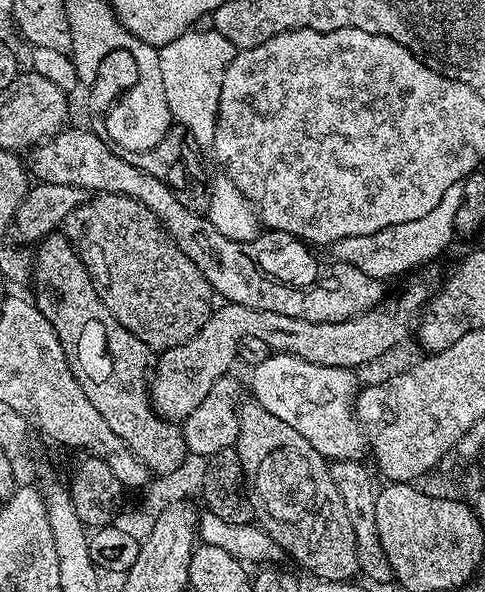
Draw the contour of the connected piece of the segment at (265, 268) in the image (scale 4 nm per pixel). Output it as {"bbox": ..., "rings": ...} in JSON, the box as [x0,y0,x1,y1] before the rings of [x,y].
{"bbox":[30,126,384,322],"rings":[[[83,126],[71,127],[64,127],[30,153],[30,175],[44,184],[77,186],[89,194],[111,192],[141,202],[141,206],[157,214],[163,229],[175,239],[175,245],[185,258],[201,270],[212,293],[216,297],[223,296],[219,298],[226,303],[249,306],[253,310],[273,310],[305,322],[345,322],[370,308],[380,307],[384,299],[382,279],[367,276],[352,264],[326,264],[318,260],[307,241],[298,240],[293,234],[267,230],[254,240],[225,238],[225,234],[221,234],[204,213],[181,206],[177,194],[173,194],[161,178],[153,178],[153,174],[139,167],[138,163],[131,161],[130,164],[127,161],[130,159],[116,151],[100,133],[86,132]]]}

